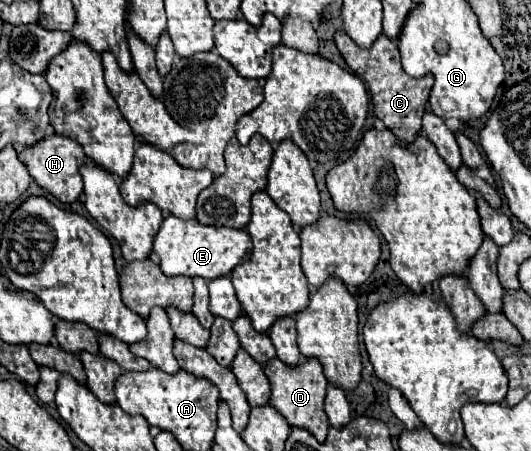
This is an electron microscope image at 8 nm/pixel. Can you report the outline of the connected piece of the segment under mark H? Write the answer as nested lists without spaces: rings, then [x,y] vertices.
[[[52,135],[52,137],[42,139],[40,143],[36,143],[36,147],[28,147],[28,151],[22,151],[18,157],[26,165],[26,169],[30,171],[30,175],[38,187],[46,189],[50,195],[54,195],[62,203],[78,201],[78,197],[82,193],[80,167],[86,163],[86,155],[74,139]]]

